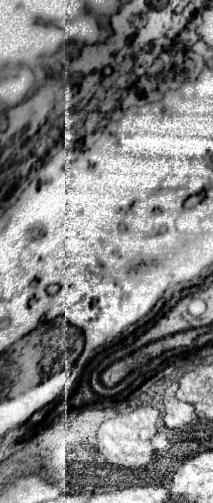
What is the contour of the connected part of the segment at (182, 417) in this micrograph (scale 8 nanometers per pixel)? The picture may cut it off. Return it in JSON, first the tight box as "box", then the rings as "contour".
{"box":[164,382,196,428],"contour":[[[172,382],[164,392],[164,410],[166,410],[164,412],[164,426],[166,428],[182,428],[196,418],[194,408],[190,408],[190,404],[180,402],[176,398],[176,390],[178,390],[178,384]]]}

